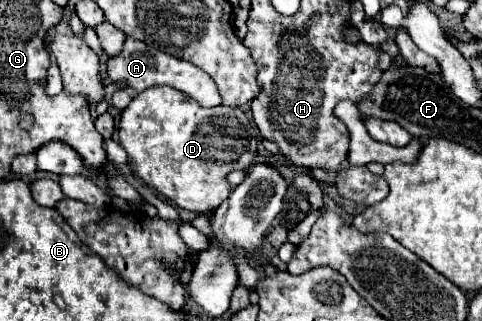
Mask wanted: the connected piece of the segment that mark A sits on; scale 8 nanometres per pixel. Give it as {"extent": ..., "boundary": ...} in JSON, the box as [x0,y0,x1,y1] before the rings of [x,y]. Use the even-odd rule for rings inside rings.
{"extent":[108,37,220,109],"boundary":[[[132,37],[126,39],[124,49],[118,57],[108,59],[108,77],[116,83],[116,91],[112,95],[112,105],[116,109],[124,109],[128,107],[128,103],[142,93],[148,87],[156,87],[156,85],[168,85],[174,89],[180,89],[182,93],[186,93],[188,97],[196,99],[202,107],[216,107],[220,105],[220,95],[216,89],[216,83],[206,75],[206,71],[200,71],[198,67],[194,67],[188,61],[180,61],[168,53],[162,53],[154,47],[148,47],[146,43],[140,43]]]}

